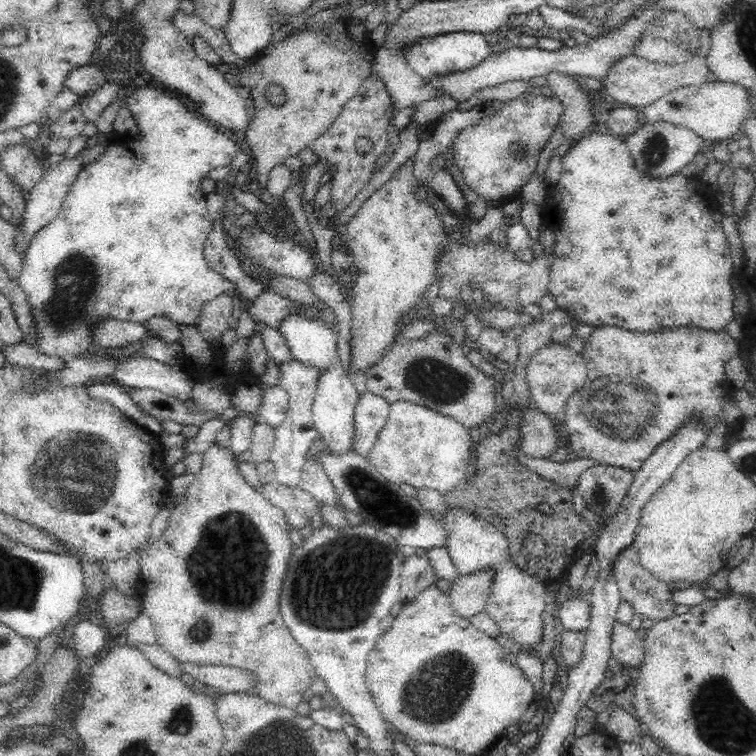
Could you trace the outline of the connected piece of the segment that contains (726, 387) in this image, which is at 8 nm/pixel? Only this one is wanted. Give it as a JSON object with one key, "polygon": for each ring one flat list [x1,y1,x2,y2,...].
{"polygon":[[602,325,595,328,588,344,584,345,581,356,587,366,587,379,581,390,568,400,564,427,568,445,576,456,594,460,599,465,618,466,636,473,662,442,676,436,676,432,692,420,699,420,706,437,718,422,724,423,728,435,730,432,736,434,739,430,744,416,733,403,734,391,724,366,730,358,738,356,740,342,732,339,726,330,708,333,685,327,644,335]]}

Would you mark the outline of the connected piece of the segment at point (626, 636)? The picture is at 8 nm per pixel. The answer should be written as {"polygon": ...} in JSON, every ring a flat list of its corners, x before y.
{"polygon":[[614,619,611,626,611,656,620,665,637,667,643,661,643,639,636,635,636,631,630,625,622,624]]}

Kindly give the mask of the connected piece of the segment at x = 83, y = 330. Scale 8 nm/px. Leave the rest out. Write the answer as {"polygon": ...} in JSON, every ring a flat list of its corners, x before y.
{"polygon":[[148,82,144,88,130,93,126,99,126,104,130,116,134,119,137,135,118,133,113,130,112,142,107,146,106,152,102,156,95,158,92,162,84,165,76,175,74,181,69,186,67,195,58,214,44,226,32,240,30,246,23,258,22,271,18,276,17,284,22,288,26,300,29,304,30,317,34,321,35,335,31,336,26,344,34,348,42,356,50,358,60,358,65,360,69,357,80,357,86,355,86,352,97,344,94,340,95,330,105,321,115,319,123,322,132,322,140,324,147,328,149,321,157,317,165,317,166,322,173,323,176,326,185,325,194,327,198,323,202,307,212,299,222,295,226,290,233,290,234,284,224,279,220,274,209,268,209,263,204,256,204,244,208,240,211,229,210,217,207,209,206,193,202,191,202,181,208,176,210,170,214,168,228,167,232,157,241,151,246,151,241,143,231,135,226,136,220,133,215,125,212,125,200,112,198,106,188,110,184,105,184,94,176,92,176,89,166,88,166,85,160,82]]}

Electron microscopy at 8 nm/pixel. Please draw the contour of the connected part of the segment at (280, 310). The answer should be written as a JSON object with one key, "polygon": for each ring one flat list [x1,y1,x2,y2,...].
{"polygon":[[265,290,258,294,256,298,246,302,246,313,256,324,262,324,270,329,276,329,280,322,292,314,299,312,305,318,315,318,318,320,318,313,311,306,301,306,290,299,284,299,272,291]]}

